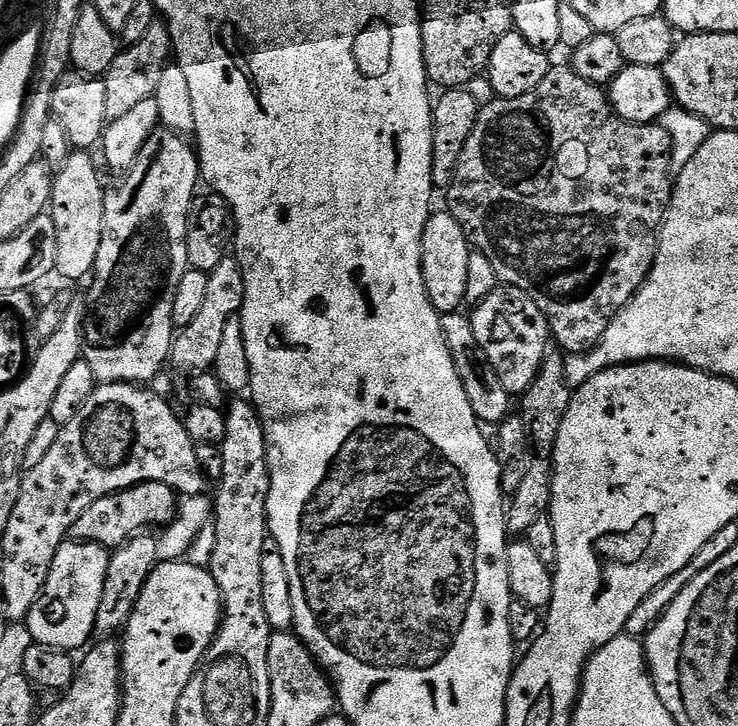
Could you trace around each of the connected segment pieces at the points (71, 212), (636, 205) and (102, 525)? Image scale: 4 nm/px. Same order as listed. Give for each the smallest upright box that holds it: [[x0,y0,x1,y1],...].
[[50,150,106,280],[446,74,674,354],[82,484,178,550]]

